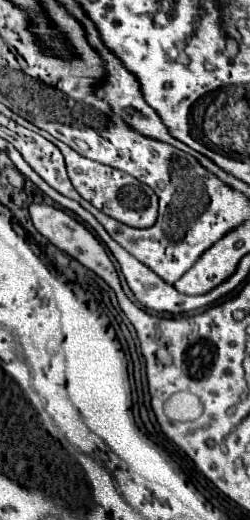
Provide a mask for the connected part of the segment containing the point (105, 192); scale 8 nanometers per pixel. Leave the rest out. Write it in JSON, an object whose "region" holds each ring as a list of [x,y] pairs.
{"region":[[[57,141],[55,145],[61,149],[61,153],[65,157],[67,173],[69,173],[69,179],[71,179],[75,191],[85,201],[89,201],[93,207],[97,207],[105,215],[109,215],[109,217],[113,217],[113,219],[129,225],[129,227],[145,229],[145,227],[151,227],[155,223],[155,219],[157,219],[157,195],[153,193],[151,187],[147,187],[145,183],[127,175],[125,171],[113,169],[109,165],[101,165],[97,161],[91,161],[91,159],[79,155],[77,151],[73,151],[69,145],[65,145],[61,141]]]}

